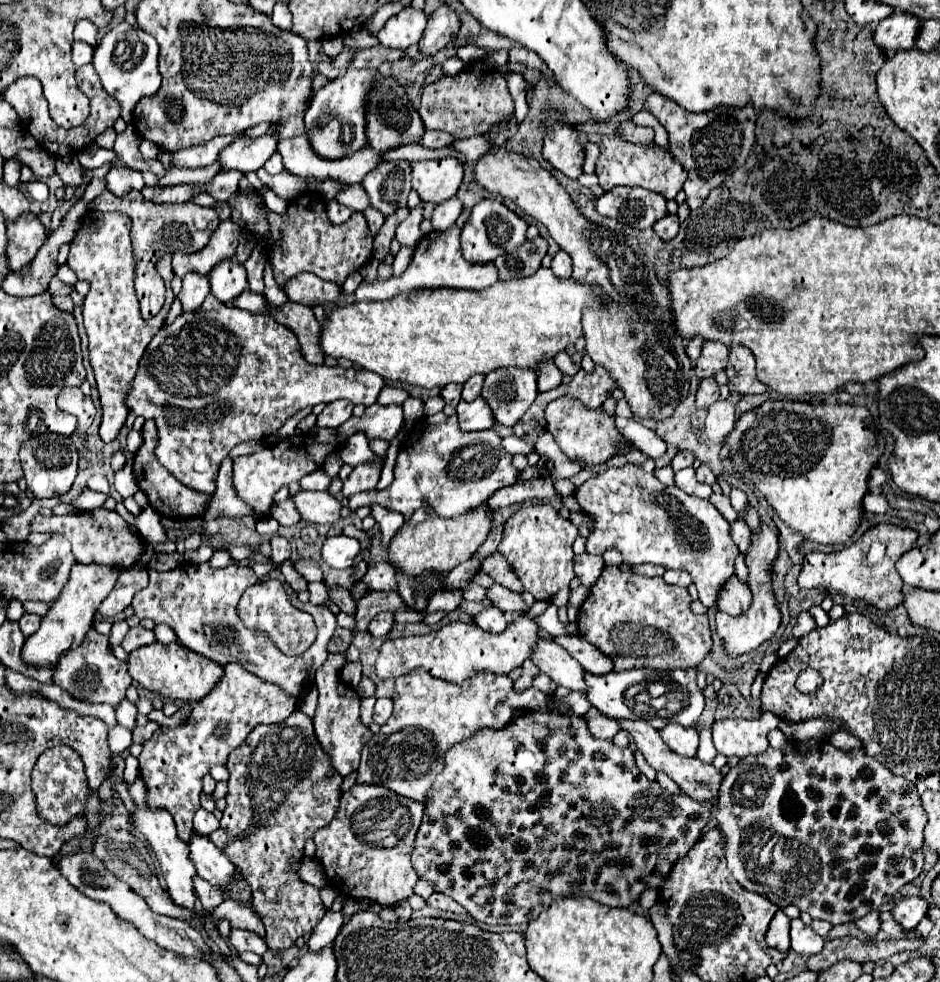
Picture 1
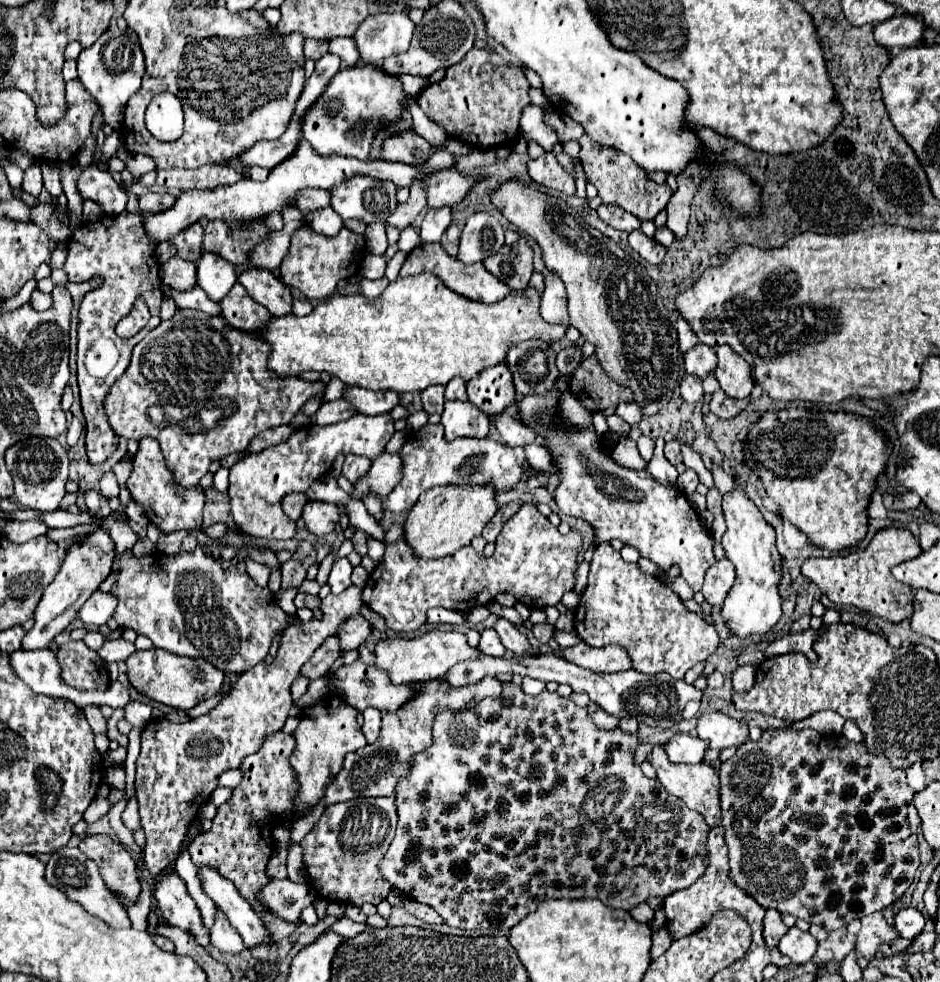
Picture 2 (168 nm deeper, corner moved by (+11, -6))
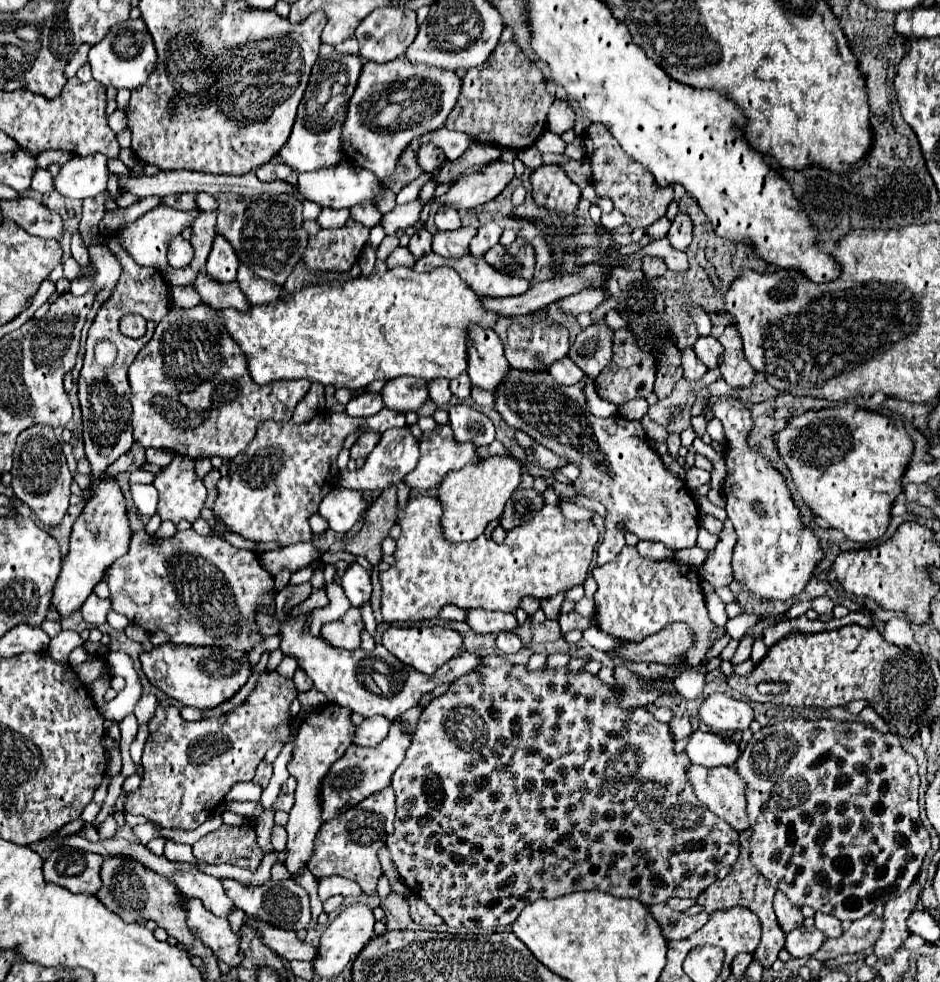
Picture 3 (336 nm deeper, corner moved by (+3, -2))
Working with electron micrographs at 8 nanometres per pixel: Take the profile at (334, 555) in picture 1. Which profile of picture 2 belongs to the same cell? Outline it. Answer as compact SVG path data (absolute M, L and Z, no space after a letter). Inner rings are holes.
M347 558L335 560L333 570L329 574L329 586L333 594L339 594L351 586L351 572L353 572L353 566L349 564Z

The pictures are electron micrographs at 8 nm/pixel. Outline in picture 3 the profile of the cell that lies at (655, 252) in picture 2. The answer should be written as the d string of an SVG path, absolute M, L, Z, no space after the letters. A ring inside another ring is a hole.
M647 256L643 258L643 272L647 274L647 278L657 278L657 276L663 276L667 272L667 266L665 266L665 260L657 258L657 256Z

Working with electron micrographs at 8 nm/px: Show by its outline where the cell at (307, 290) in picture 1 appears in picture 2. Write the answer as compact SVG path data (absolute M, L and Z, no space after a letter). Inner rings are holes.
M249 268L239 274L239 284L249 292L249 296L265 306L271 316L285 316L291 312L291 292L289 288L275 278L269 270Z

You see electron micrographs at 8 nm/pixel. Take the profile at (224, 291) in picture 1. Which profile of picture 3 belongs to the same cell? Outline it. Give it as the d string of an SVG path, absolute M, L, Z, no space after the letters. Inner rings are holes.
M217 236L213 242L213 250L207 258L207 274L217 280L217 282L233 282L237 278L237 268L239 268L239 258L235 256L235 250L231 248L231 244L227 244L227 240L223 240L223 236Z

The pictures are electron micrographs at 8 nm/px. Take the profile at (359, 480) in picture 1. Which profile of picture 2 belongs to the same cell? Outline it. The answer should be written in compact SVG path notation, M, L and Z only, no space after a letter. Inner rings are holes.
M345 456L343 474L347 476L349 482L355 482L367 472L369 466L371 466L371 460L367 460L365 456Z

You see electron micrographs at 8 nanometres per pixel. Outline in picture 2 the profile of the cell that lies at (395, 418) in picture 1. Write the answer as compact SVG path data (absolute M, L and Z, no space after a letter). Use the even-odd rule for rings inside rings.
M390 413L379 414L379 416L365 416L365 414L355 414L353 418L329 426L305 426L295 430L285 442L277 446L269 446L261 450L259 454L251 454L237 462L231 472L229 472L229 498L231 498L231 514L241 532L256 537L263 537L265 540L291 540L297 534L295 522L283 512L281 500L291 494L291 492L305 492L317 478L329 472L335 456L339 452L343 454L361 454L367 456L369 460L377 458L379 452L383 452L385 444L391 440L395 434L394 420Z

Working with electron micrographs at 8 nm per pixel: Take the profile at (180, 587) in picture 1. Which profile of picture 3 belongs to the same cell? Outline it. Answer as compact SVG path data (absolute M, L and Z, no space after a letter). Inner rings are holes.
M193 528L177 532L173 538L157 538L147 532L135 532L131 536L129 552L111 564L105 580L109 584L115 612L127 616L149 634L161 630L169 634L173 644L183 646L221 646L251 652L263 640L255 618L261 608L271 608L275 604L273 576L261 566L255 552L239 550L217 536L199 536Z

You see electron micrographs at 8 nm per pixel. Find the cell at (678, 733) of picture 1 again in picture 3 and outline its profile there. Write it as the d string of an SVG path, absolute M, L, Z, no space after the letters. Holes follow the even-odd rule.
M695 730L689 736L685 754L689 756L691 764L699 764L707 768L733 766L739 756L739 748L733 742L727 742L721 734Z

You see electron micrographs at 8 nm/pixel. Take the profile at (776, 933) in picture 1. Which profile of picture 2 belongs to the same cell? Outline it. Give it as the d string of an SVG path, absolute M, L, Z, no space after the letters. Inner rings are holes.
M767 910L767 914L765 914L765 930L763 930L763 938L765 938L767 946L769 948L777 946L779 940L787 934L787 930L789 928L783 924L781 914L775 912L775 910Z

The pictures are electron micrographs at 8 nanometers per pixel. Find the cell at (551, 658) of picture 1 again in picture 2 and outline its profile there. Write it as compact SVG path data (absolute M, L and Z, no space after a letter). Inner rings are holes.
M499 618L499 620L497 620L495 632L499 634L503 646L505 646L509 652L517 654L517 656L523 656L523 654L531 648L529 642L527 642L527 638L525 638L509 620L505 620L505 618Z

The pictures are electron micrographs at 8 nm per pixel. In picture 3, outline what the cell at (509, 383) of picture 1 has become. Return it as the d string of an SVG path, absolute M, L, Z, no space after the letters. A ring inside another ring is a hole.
M475 328L469 336L471 348L471 368L467 370L471 384L475 388L487 390L491 394L497 392L499 384L507 378L511 364L503 354L503 344L495 332L487 332L483 328Z

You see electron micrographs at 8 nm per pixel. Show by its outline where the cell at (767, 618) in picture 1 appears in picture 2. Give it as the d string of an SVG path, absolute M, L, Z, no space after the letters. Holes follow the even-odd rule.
M735 478L735 488L731 494L723 496L723 514L727 522L727 532L721 538L725 556L735 566L735 584L723 602L723 618L733 634L753 636L769 632L781 618L781 554L775 546L775 530L761 516L757 506L747 496L745 488Z

